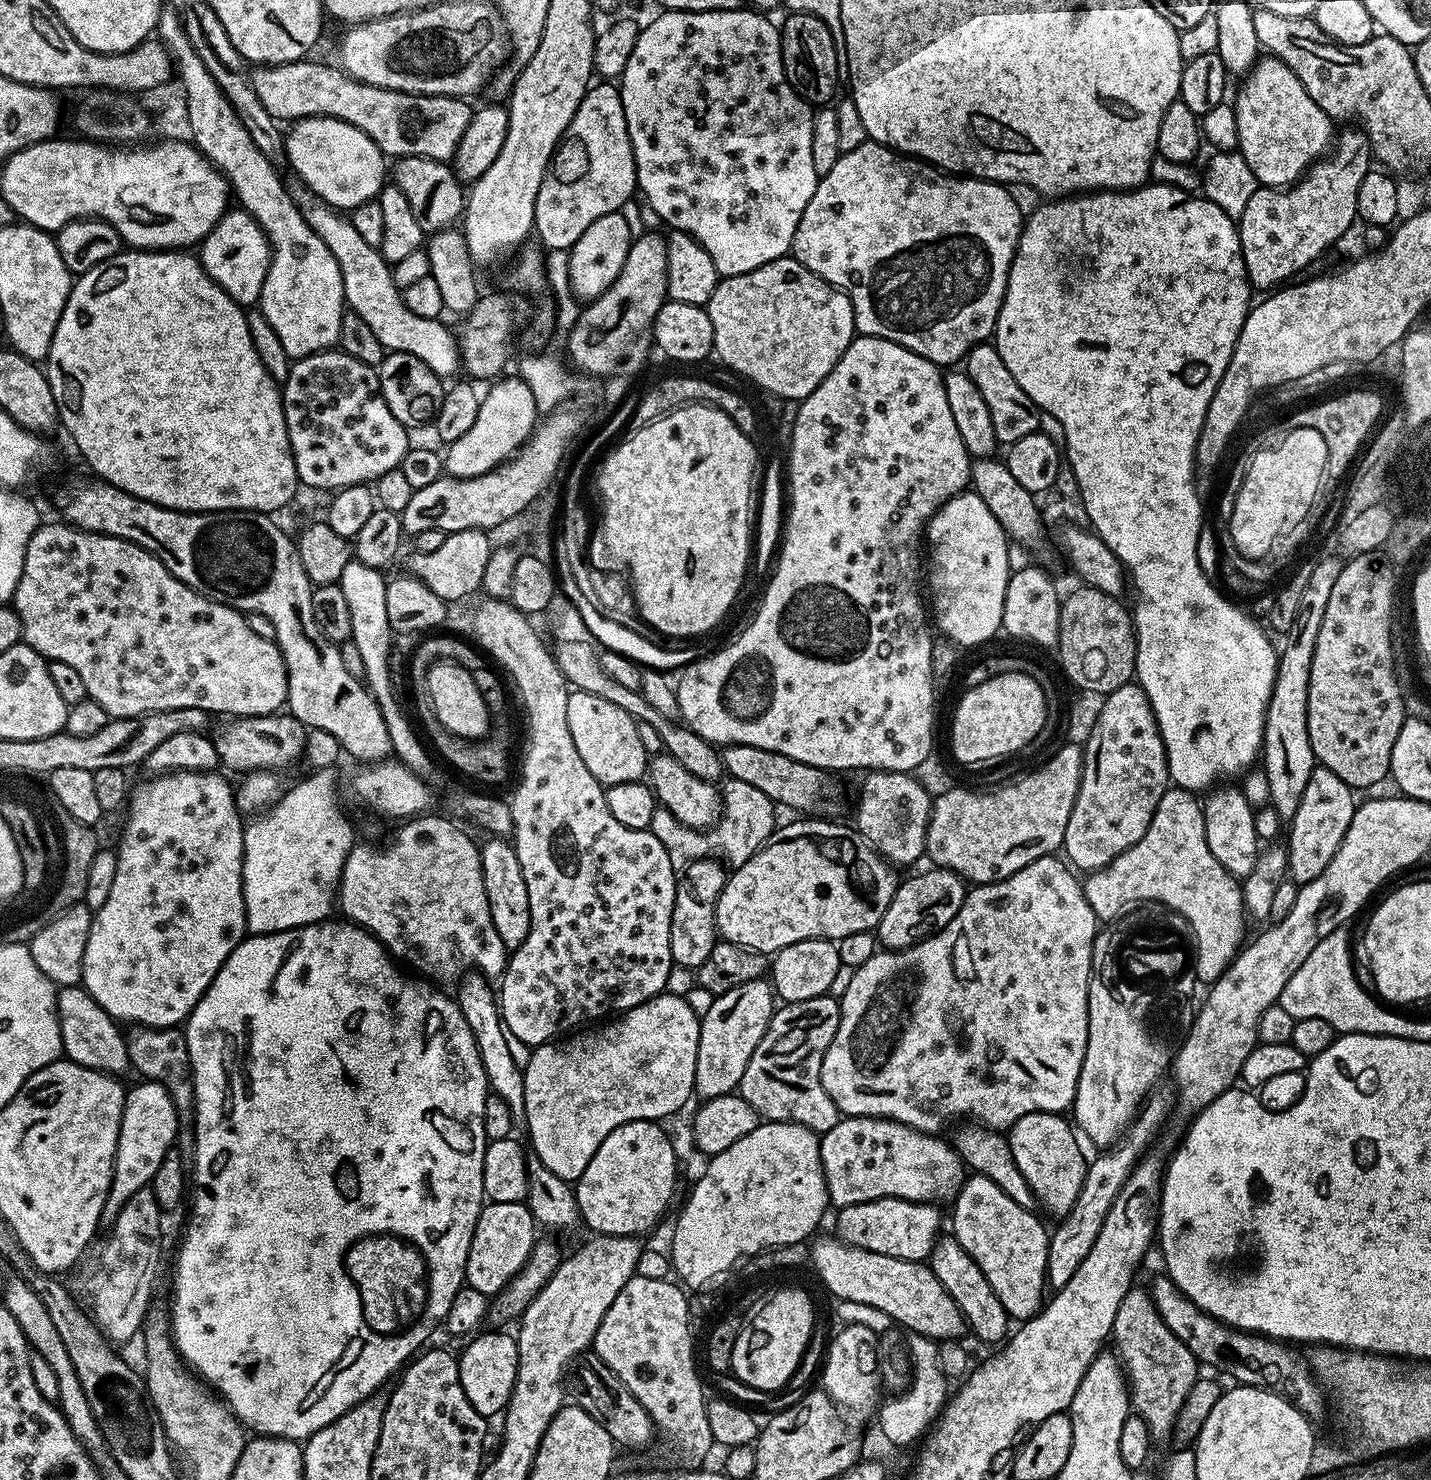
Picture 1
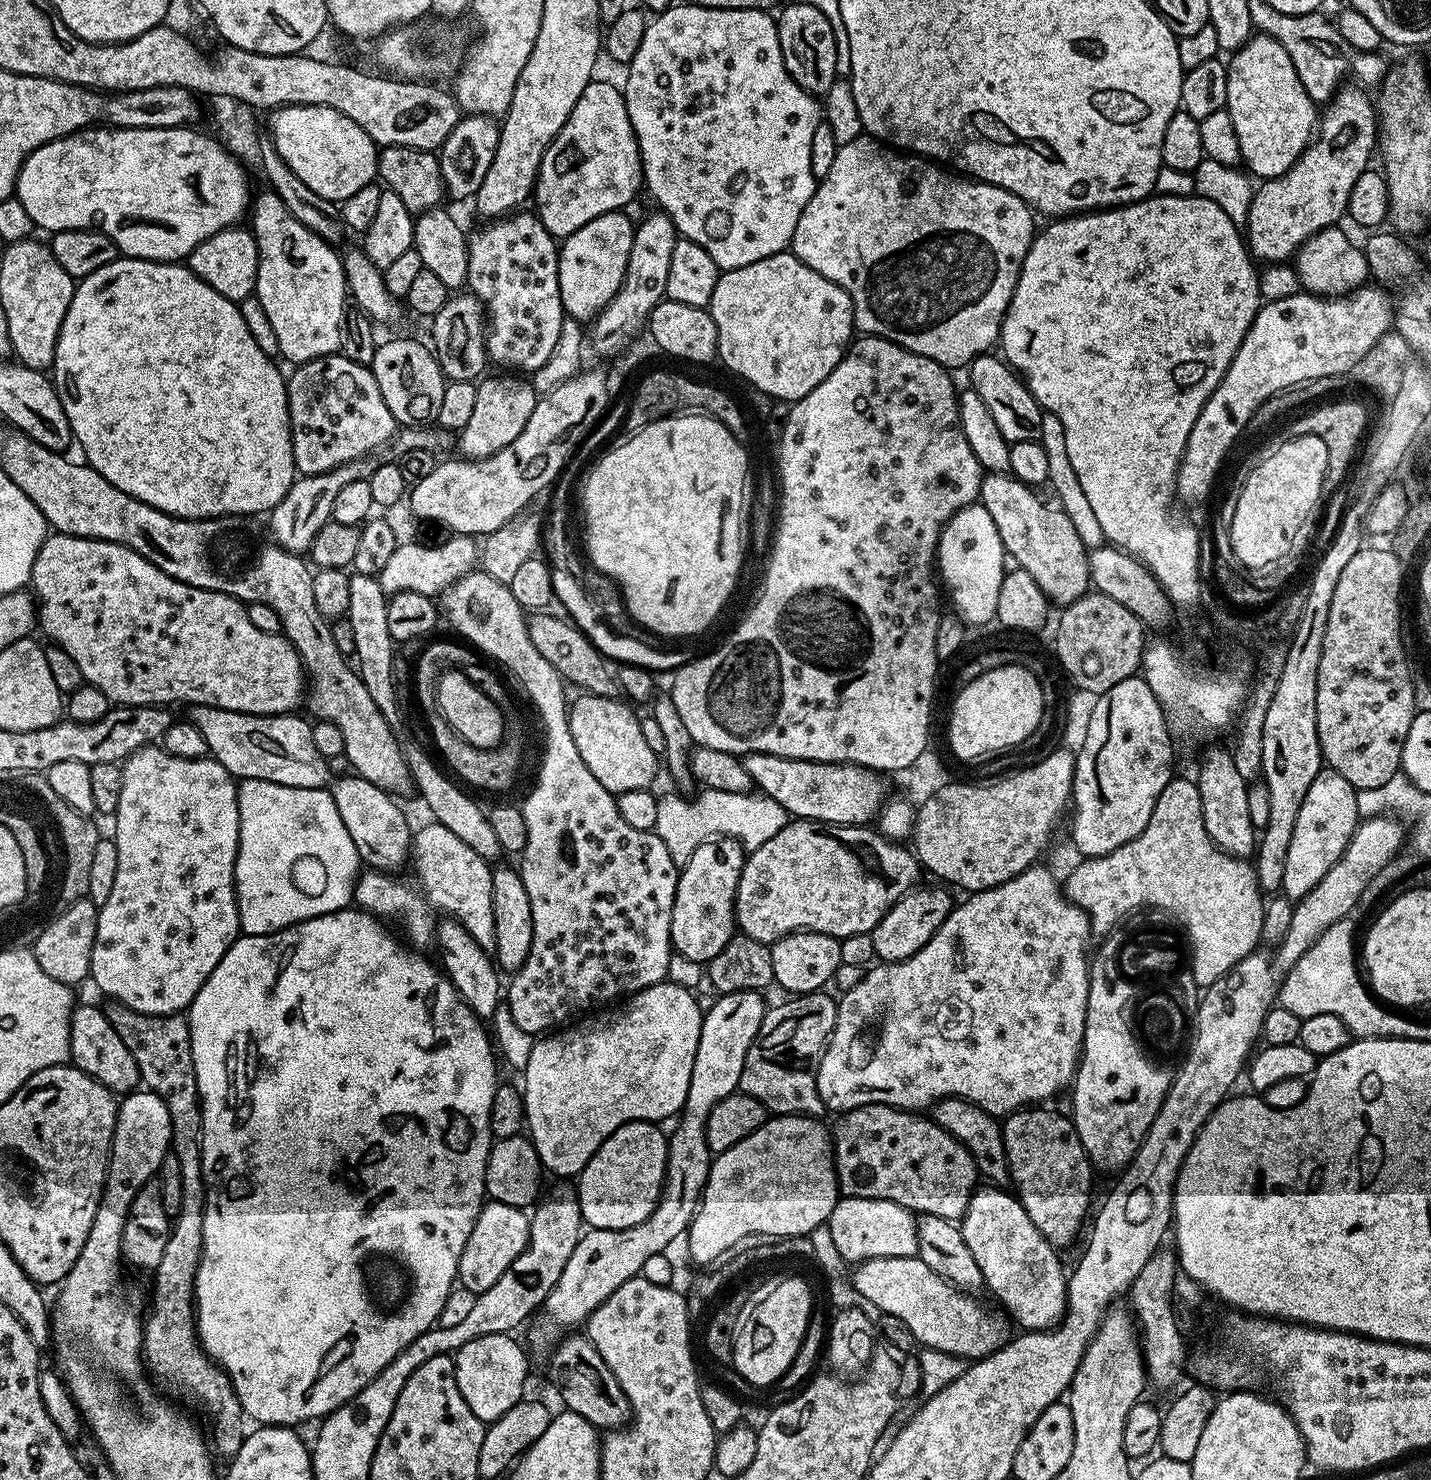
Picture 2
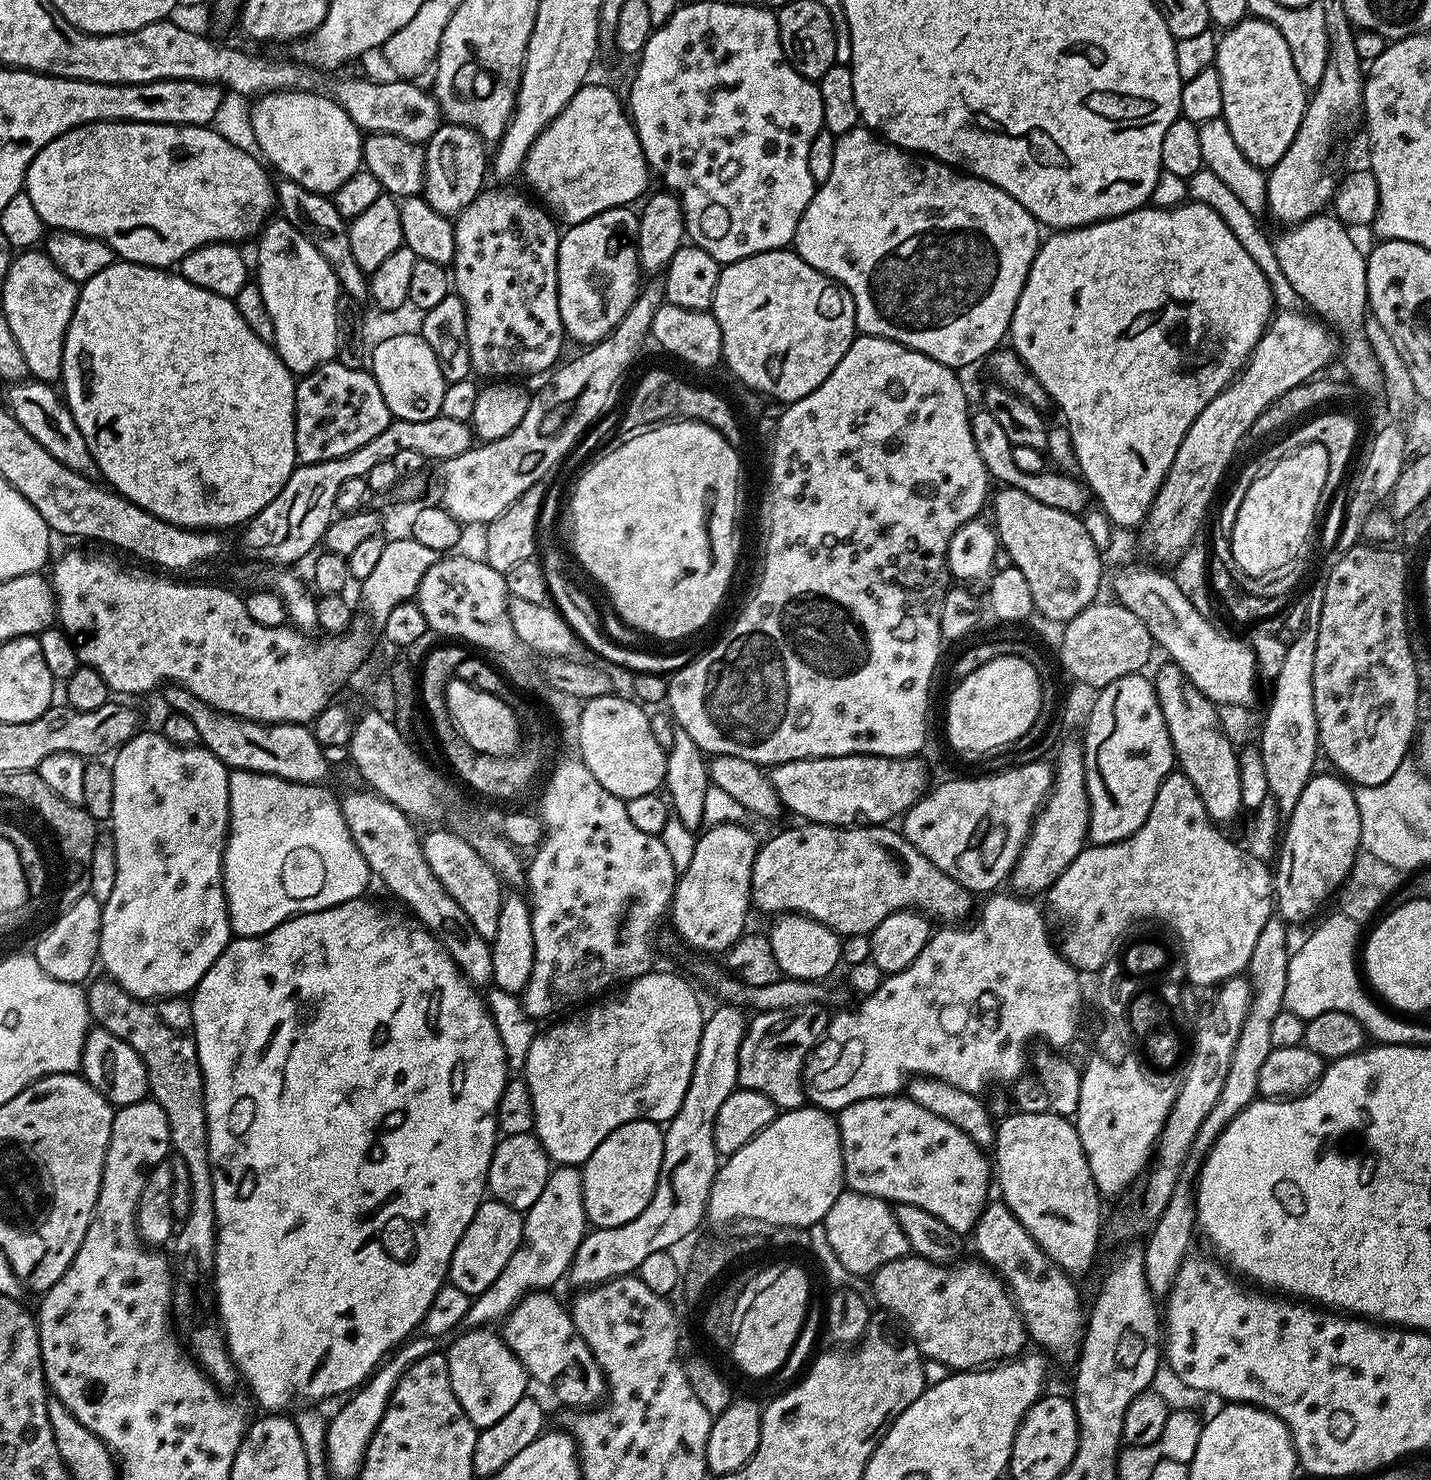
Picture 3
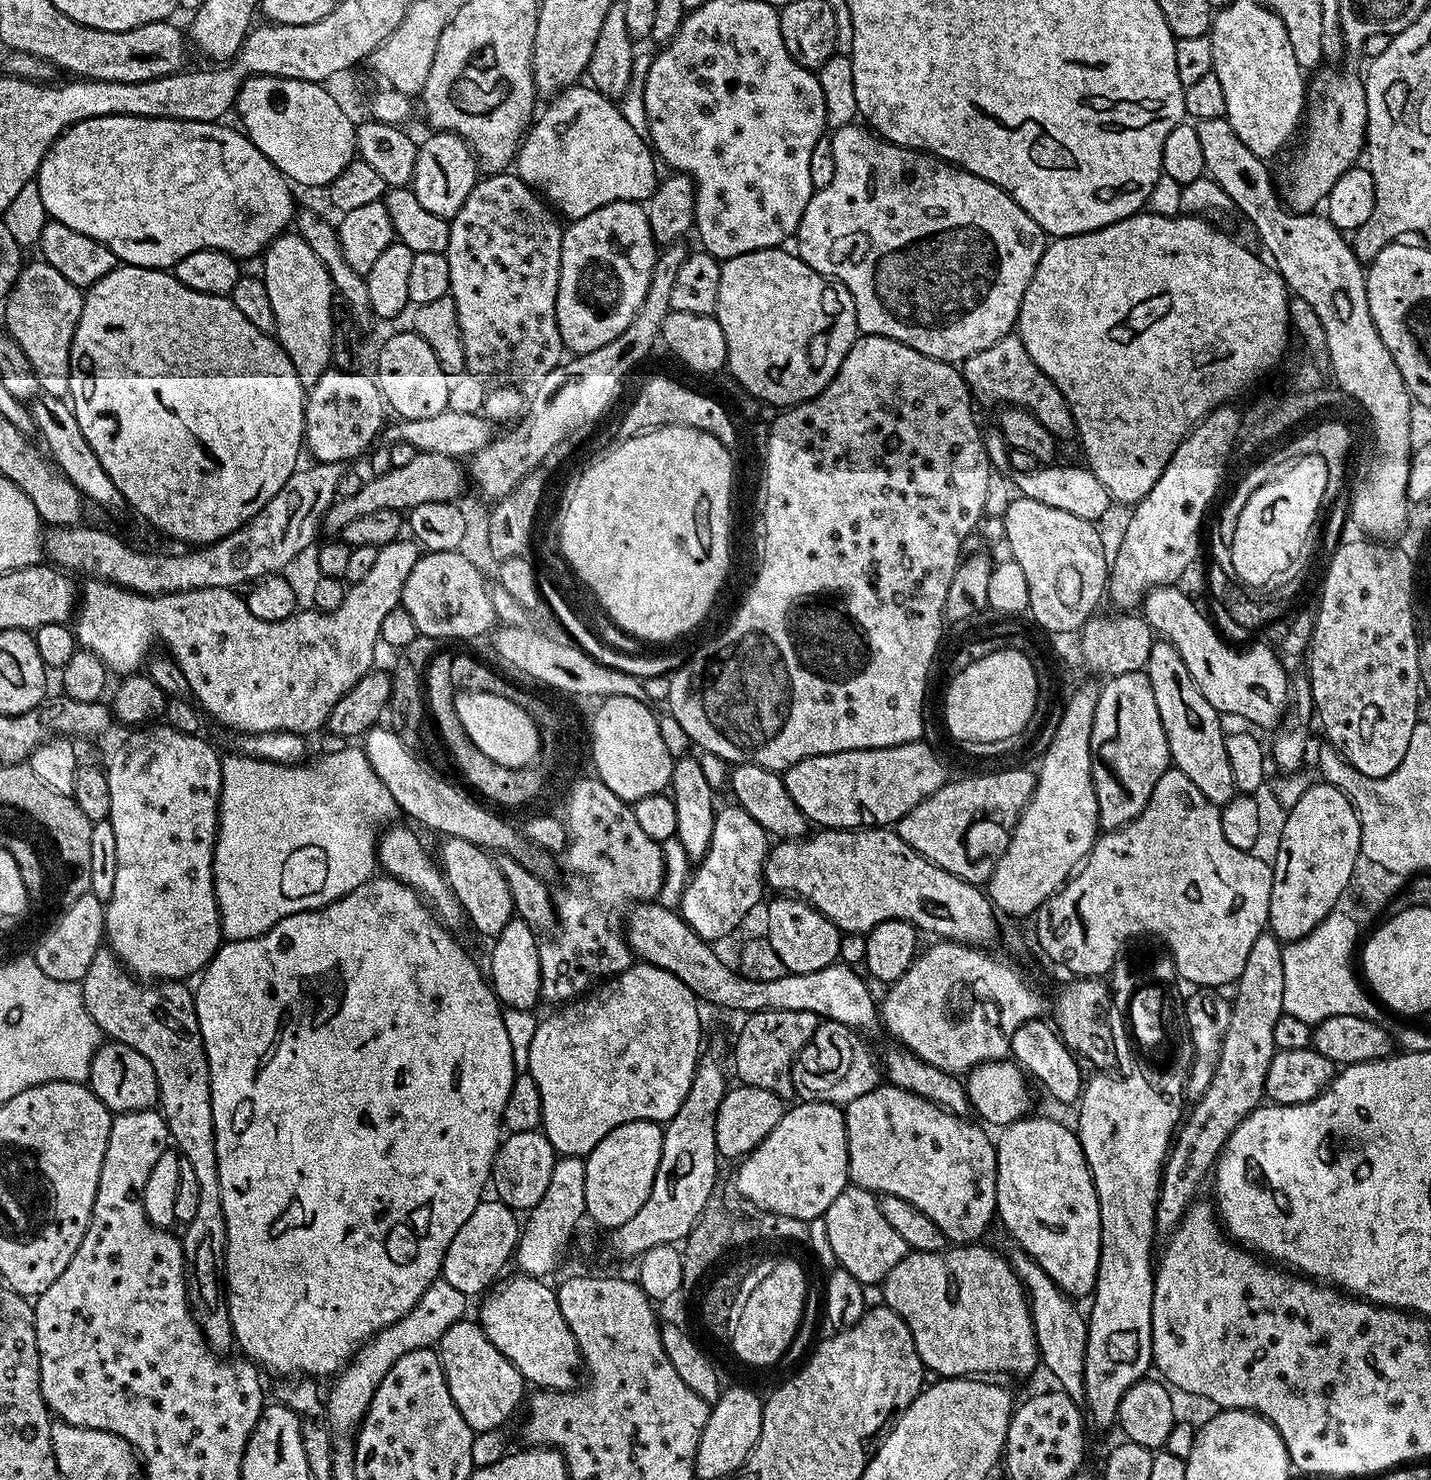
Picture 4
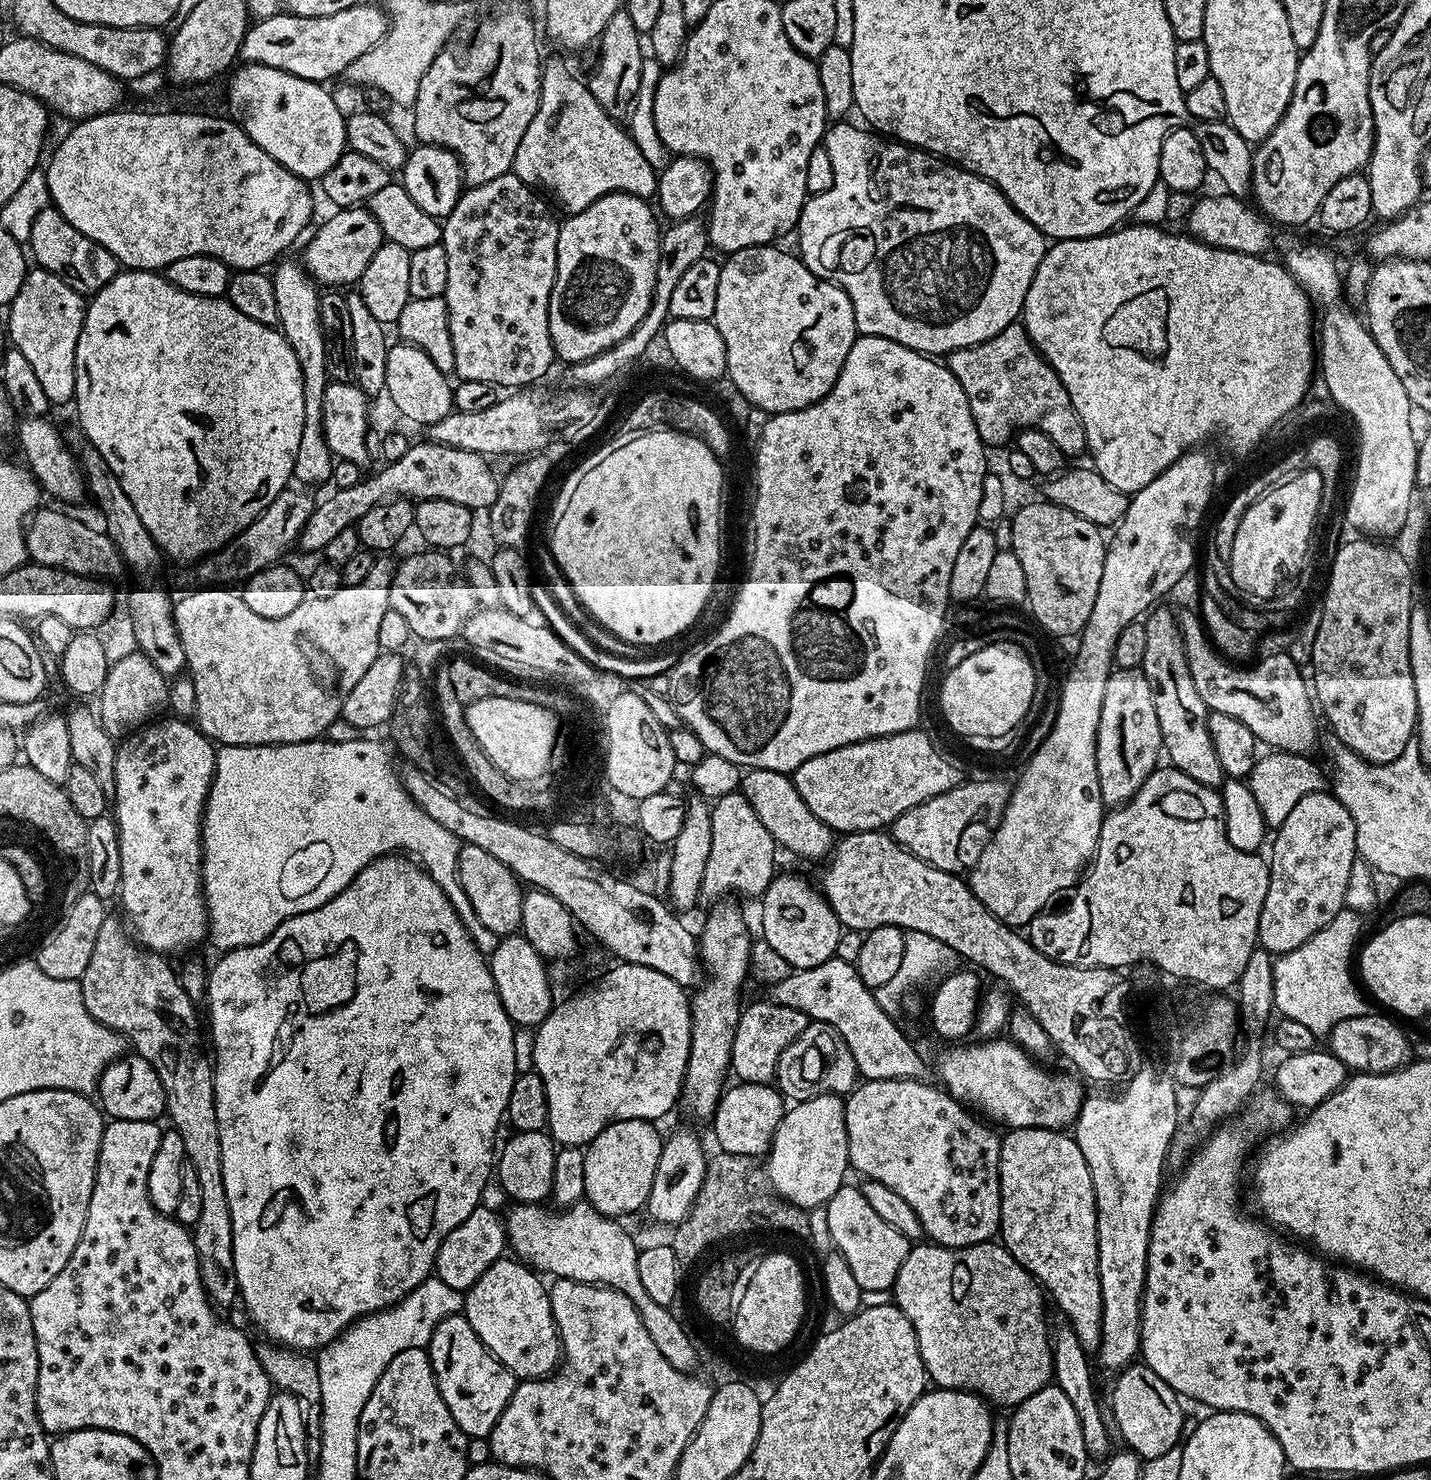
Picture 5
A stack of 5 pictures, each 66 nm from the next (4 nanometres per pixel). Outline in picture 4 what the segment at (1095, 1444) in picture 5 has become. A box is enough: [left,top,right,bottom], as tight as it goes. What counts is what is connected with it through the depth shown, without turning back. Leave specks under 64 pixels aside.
[1010,1250,1088,1404]

